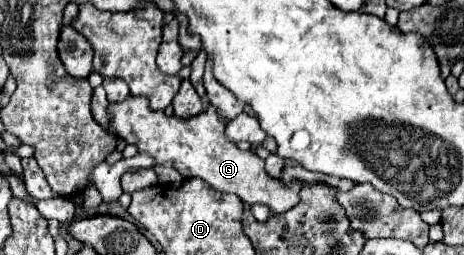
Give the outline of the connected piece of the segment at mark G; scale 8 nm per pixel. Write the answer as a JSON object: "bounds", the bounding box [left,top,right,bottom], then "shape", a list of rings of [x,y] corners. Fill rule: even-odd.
{"bounds":[109,95,303,215],"shape":[[[129,95],[123,103],[111,103],[109,113],[113,115],[113,127],[123,141],[153,155],[157,165],[173,161],[175,169],[187,179],[199,177],[217,191],[237,195],[247,205],[263,203],[269,207],[271,215],[285,213],[299,201],[303,181],[291,181],[285,185],[281,179],[269,177],[263,167],[263,159],[259,159],[253,151],[237,149],[237,145],[225,137],[227,121],[219,117],[213,105],[195,117],[179,119],[175,115],[167,117],[163,111],[153,111],[149,107],[149,99],[145,97]]]}

